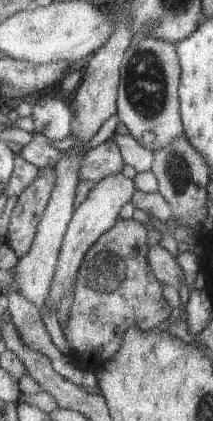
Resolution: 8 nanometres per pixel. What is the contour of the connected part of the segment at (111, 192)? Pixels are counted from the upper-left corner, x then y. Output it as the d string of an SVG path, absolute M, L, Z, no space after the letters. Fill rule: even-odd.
M123 173L107 176L107 178L91 185L87 198L76 208L66 229L55 275L53 276L44 307L51 306L56 309L64 294L74 288L75 280L78 278L80 268L82 267L84 255L87 254L88 250L94 246L106 231L110 231L115 226L120 219L118 215L120 214L120 209L126 203L131 202L136 191L135 181L124 176Z

